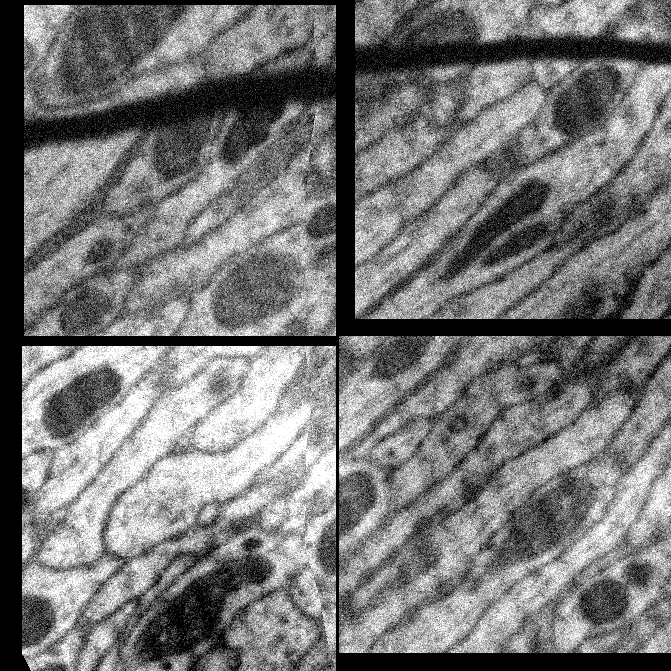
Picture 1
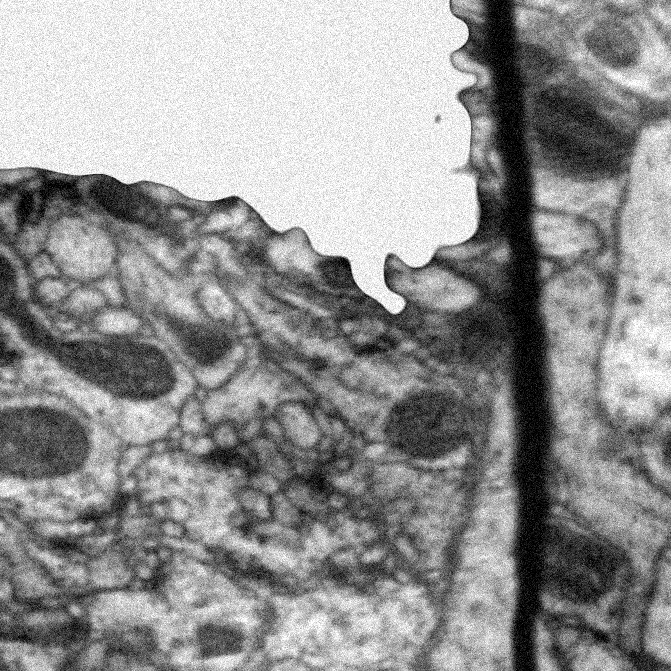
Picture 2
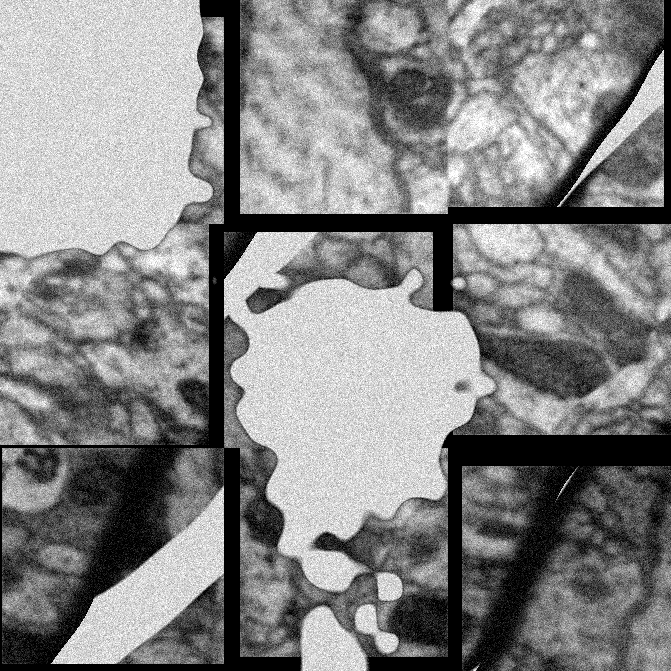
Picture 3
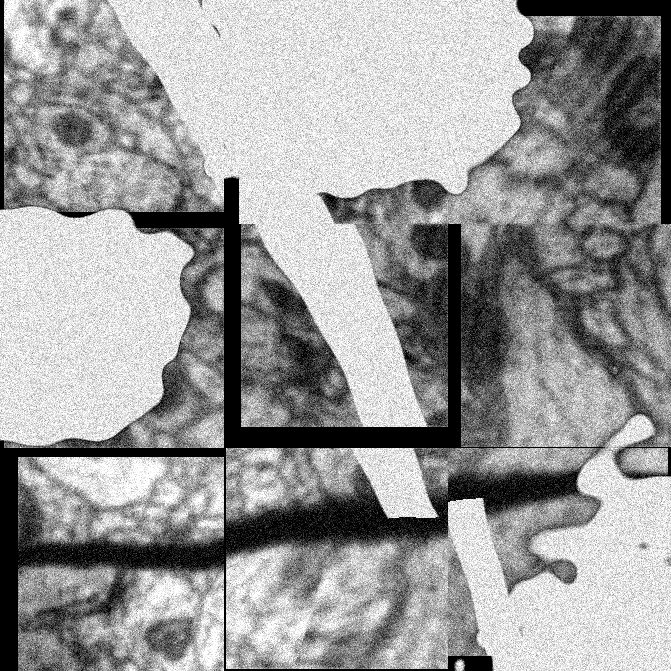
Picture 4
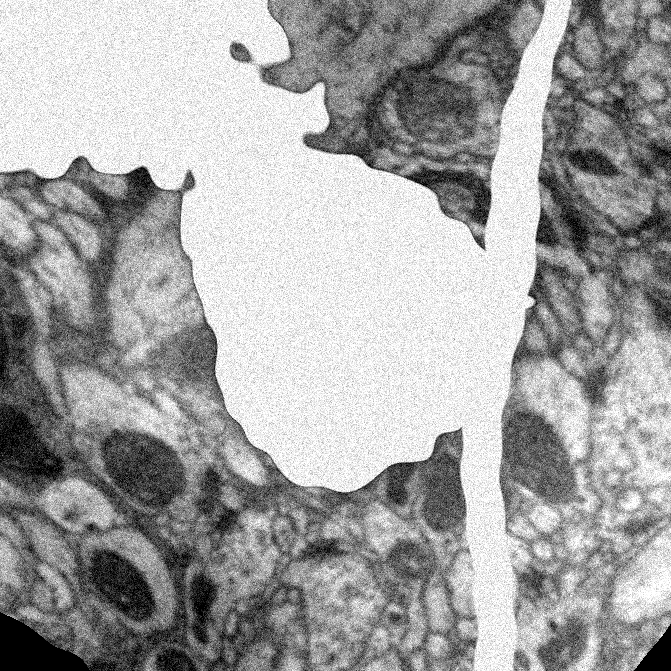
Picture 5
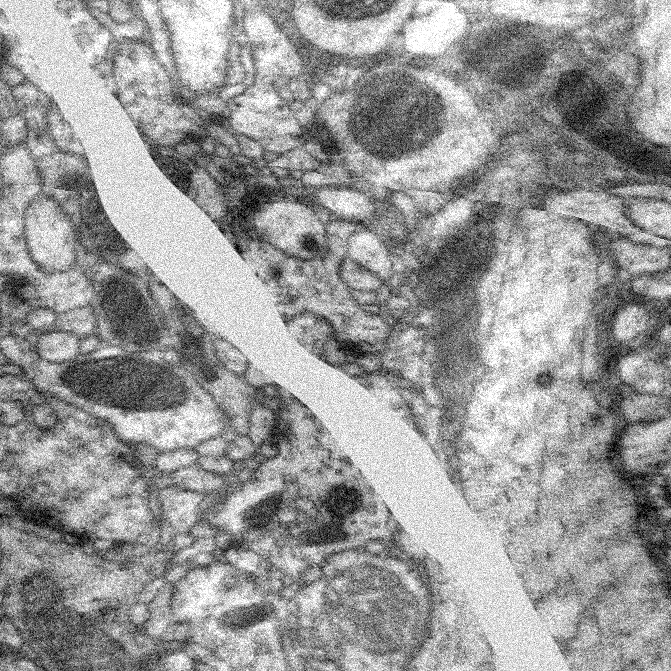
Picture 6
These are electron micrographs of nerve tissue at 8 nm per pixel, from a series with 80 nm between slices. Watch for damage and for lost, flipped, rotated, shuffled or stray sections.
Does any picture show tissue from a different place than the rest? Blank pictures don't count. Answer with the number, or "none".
1

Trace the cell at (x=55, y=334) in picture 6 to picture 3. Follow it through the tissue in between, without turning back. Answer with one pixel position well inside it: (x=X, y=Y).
(x=540, y=318)

